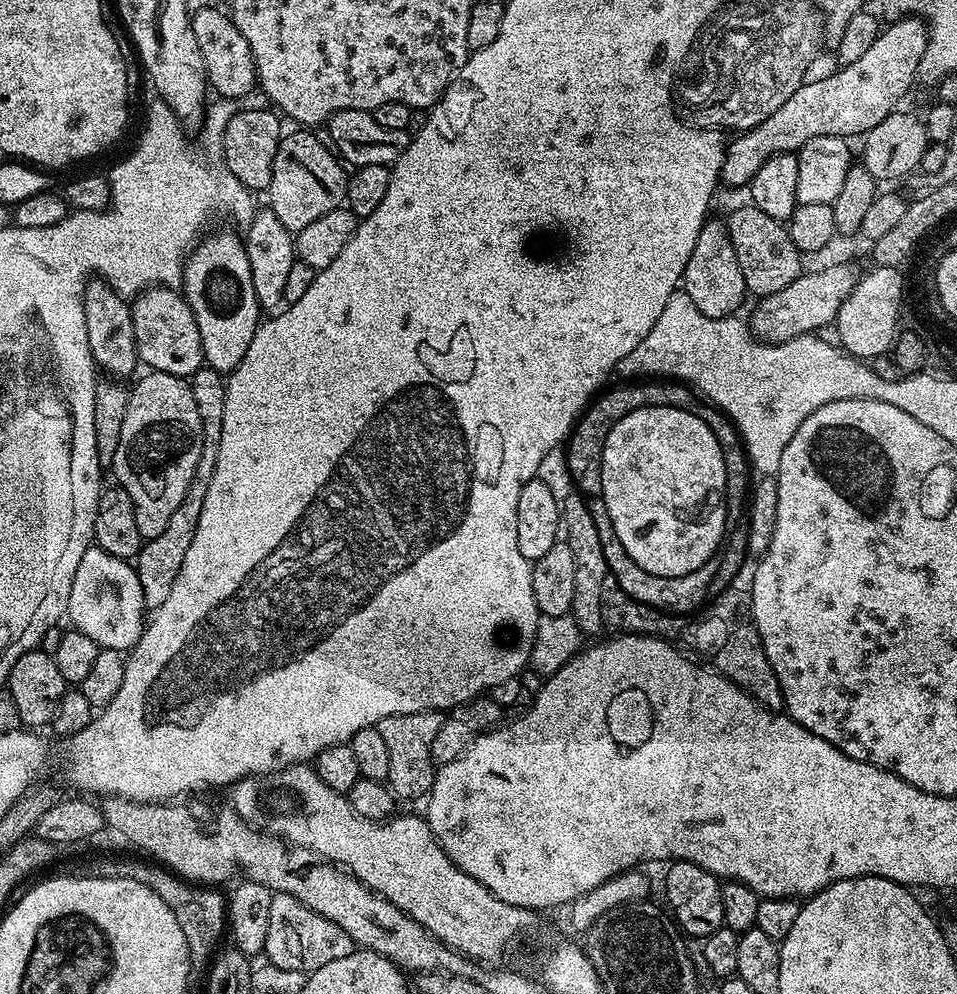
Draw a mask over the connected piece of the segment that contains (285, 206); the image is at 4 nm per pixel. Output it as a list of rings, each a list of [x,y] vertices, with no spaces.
[[[296,131],[300,132],[292,132],[289,136],[288,133],[281,135],[272,163],[270,186],[266,190],[267,207],[278,216],[286,230],[293,234],[301,232],[306,226],[310,226],[310,222],[322,218],[322,214],[330,214],[330,210],[345,203],[349,177],[337,153],[312,133],[315,131]]]

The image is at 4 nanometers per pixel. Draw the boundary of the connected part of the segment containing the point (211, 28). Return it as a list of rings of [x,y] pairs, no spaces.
[[[209,6],[191,13],[192,29],[194,39],[198,42],[198,50],[202,50],[202,62],[206,66],[209,89],[217,97],[236,102],[239,101],[239,96],[247,97],[257,87],[256,63],[250,54],[246,38],[242,38],[242,30],[234,26],[229,13],[223,7],[220,8]]]

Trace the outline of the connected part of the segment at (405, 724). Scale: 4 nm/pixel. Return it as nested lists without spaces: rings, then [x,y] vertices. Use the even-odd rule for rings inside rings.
[[[419,712],[418,714],[394,714],[390,718],[382,718],[376,724],[378,734],[386,741],[386,750],[390,753],[390,770],[387,785],[393,796],[404,800],[416,800],[427,797],[432,791],[432,783],[436,777],[437,765],[432,762],[432,743],[442,730],[444,716],[440,712]]]

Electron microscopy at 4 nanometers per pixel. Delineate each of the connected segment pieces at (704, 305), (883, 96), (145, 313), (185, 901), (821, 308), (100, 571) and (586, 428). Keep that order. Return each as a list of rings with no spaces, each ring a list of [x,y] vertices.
[[[723,219],[704,221],[698,242],[694,242],[694,254],[690,254],[690,262],[686,262],[682,290],[708,318],[722,318],[741,311],[740,303],[746,297],[748,287],[742,278],[742,266],[738,266],[734,254],[734,242],[730,242],[728,225]]]
[[[905,16],[903,20],[891,21],[858,62],[837,67],[837,72],[830,73],[825,80],[809,79],[766,122],[733,135],[724,149],[721,181],[730,188],[751,185],[754,174],[762,170],[771,156],[783,152],[796,154],[812,138],[860,138],[874,130],[882,118],[901,107],[900,99],[911,90],[912,83],[917,83],[927,45],[928,25],[923,20]]]
[[[175,287],[145,288],[135,299],[136,301],[133,299],[130,304],[134,324],[134,342],[139,363],[145,369],[190,378],[199,368],[205,367],[202,334],[198,334],[198,322],[194,322],[194,314],[190,310],[188,301]]]
[[[80,856],[77,860],[68,860],[64,864],[63,871],[65,873],[74,875],[74,876],[89,876],[90,878],[102,878],[105,876],[106,878],[130,878],[131,880],[137,880],[138,882],[142,882],[142,886],[150,886],[150,890],[154,890],[154,894],[158,894],[158,898],[162,898],[162,902],[166,902],[166,906],[170,906],[170,910],[174,910],[174,918],[178,918],[178,926],[182,926],[182,934],[186,934],[186,946],[188,947],[188,953],[190,954],[190,962],[192,963],[192,970],[193,973],[199,974],[203,973],[205,969],[209,967],[210,964],[210,957],[217,951],[218,945],[216,943],[220,940],[220,935],[225,935],[226,932],[226,900],[225,897],[222,895],[219,896],[219,891],[213,890],[211,887],[208,886],[197,886],[195,883],[189,882],[179,876],[176,875],[174,872],[168,871],[167,868],[161,866],[159,863],[156,862],[149,862],[147,859],[144,860],[131,860],[130,857],[124,856],[92,856],[87,860],[86,857]]]
[[[828,264],[817,272],[805,271],[790,286],[759,301],[752,312],[750,327],[758,340],[766,344],[781,344],[790,338],[819,333],[835,321],[838,310],[854,290],[858,272],[848,264]]]
[[[88,548],[74,574],[74,586],[70,586],[67,619],[72,620],[71,627],[75,631],[86,634],[86,638],[94,638],[101,649],[127,653],[135,648],[146,623],[142,584],[138,582],[135,567],[100,548]]]
[[[648,378],[643,382],[620,382],[617,388],[609,387],[601,391],[584,409],[582,415],[577,419],[570,435],[575,440],[600,440],[606,442],[606,434],[626,414],[630,414],[639,408],[645,408],[647,404],[654,406],[674,406],[675,408],[684,408],[687,412],[699,412],[702,419],[714,430],[718,442],[722,446],[722,454],[726,462],[726,490],[728,491],[728,518],[735,522],[736,519],[745,515],[746,509],[750,503],[750,465],[748,454],[744,451],[744,442],[740,439],[740,434],[736,430],[735,424],[720,411],[719,408],[711,403],[702,403],[701,397],[689,385],[683,382],[673,382],[668,378]]]

